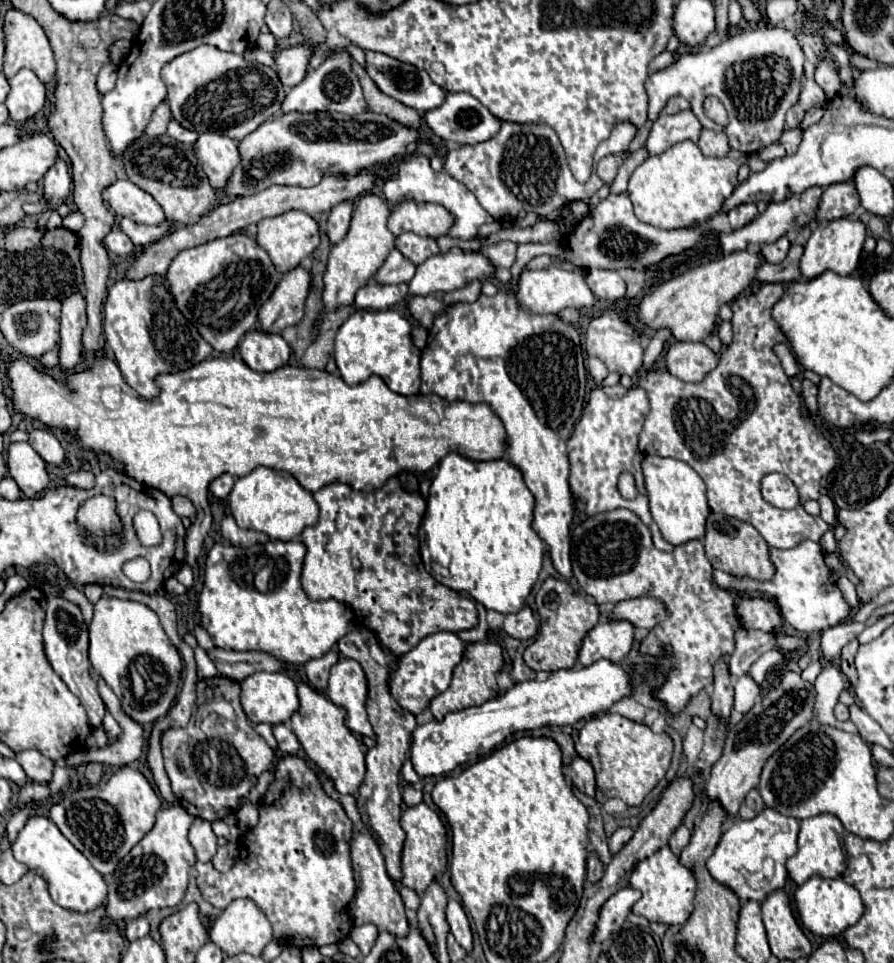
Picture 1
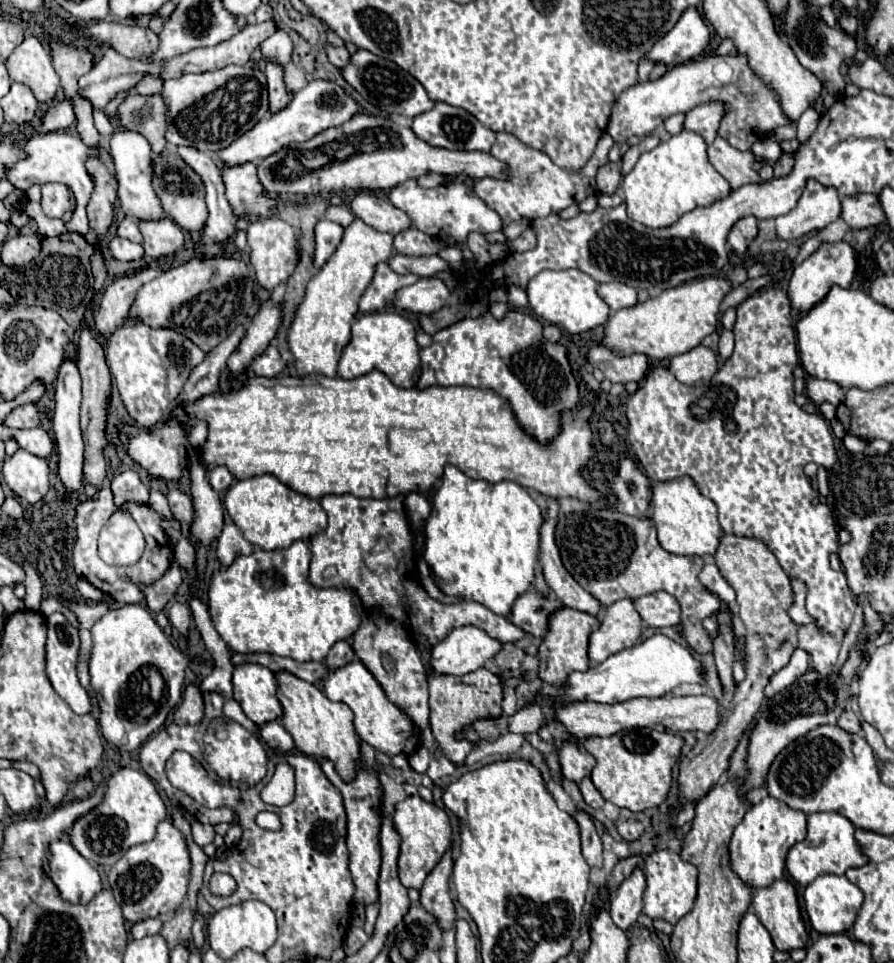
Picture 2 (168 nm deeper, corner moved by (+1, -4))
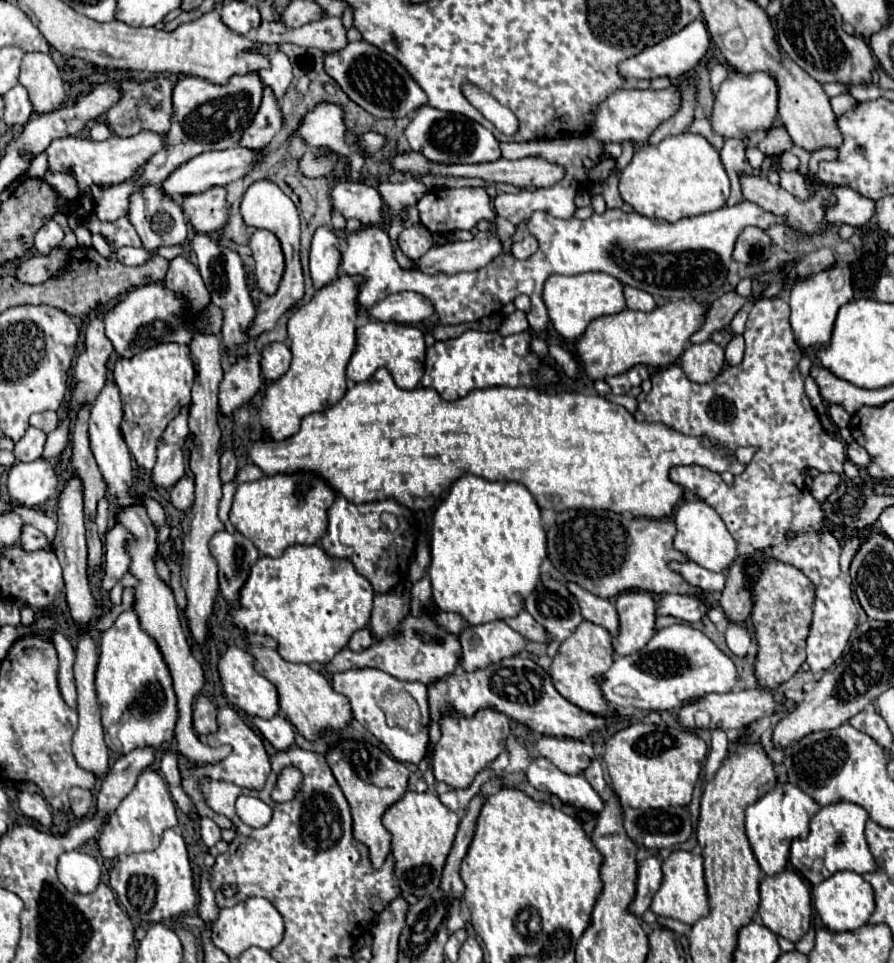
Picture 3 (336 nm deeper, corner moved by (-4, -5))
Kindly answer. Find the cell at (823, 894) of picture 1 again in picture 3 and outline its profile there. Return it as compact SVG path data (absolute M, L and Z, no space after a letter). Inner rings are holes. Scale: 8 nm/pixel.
M839 871L829 879L825 879L823 883L819 883L813 889L813 905L823 925L831 931L853 931L857 927L863 927L875 909L871 885L865 883L861 875L851 871Z

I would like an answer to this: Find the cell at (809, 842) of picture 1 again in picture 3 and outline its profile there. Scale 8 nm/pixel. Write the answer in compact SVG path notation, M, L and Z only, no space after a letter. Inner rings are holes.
M833 803L823 807L811 819L811 833L807 839L795 839L791 843L791 865L811 883L819 885L823 879L831 877L837 871L853 871L853 873L871 873L875 869L875 857L865 841L865 823L867 811L855 803Z

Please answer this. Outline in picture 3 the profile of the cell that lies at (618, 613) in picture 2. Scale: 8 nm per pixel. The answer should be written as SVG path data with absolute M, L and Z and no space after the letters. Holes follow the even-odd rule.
M625 591L615 601L619 633L613 637L617 655L631 655L643 649L655 633L655 601L645 591Z

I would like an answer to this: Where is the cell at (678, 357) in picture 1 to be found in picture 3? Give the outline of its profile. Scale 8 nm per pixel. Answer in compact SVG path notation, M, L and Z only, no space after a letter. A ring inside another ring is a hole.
M713 341L689 345L689 349L681 355L681 369L685 369L687 379L695 383L713 381L721 373L723 365L725 365L723 349Z

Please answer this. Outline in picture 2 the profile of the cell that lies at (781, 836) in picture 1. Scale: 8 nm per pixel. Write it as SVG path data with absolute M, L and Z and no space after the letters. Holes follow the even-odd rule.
M766 796L754 804L736 826L730 840L730 858L734 872L748 882L752 888L770 886L774 880L780 880L786 866L788 850L806 838L806 814L790 808L786 802Z

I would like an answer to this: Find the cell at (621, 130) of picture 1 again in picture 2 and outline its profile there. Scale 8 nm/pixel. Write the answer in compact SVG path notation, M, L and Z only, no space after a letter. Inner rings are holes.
M500 132L496 136L496 142L490 150L490 154L502 162L508 164L510 168L510 178L512 180L480 180L474 184L476 194L486 202L488 208L492 208L504 222L504 226L508 226L510 222L516 222L520 218L542 218L548 214L556 214L564 208L568 208L570 204L580 204L588 194L596 194L596 170L600 166L604 166L608 162L608 150L612 148L614 140L608 134L602 134L602 138L596 144L596 150L592 154L592 158L586 162L584 168L580 168L578 172L566 170L556 166L550 156L546 156L540 150L528 148L526 144L522 144L518 138Z

